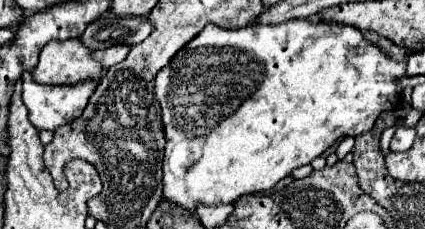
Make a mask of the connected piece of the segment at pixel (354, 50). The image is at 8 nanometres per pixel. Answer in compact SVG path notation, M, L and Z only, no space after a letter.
M292 19L278 25L248 25L244 29L220 29L216 25L204 27L156 77L156 97L162 105L162 121L166 133L166 153L164 153L164 197L188 209L196 211L196 203L232 203L240 195L260 193L272 189L280 179L288 177L294 169L312 163L326 149L330 149L338 139L346 135L360 135L368 131L378 115L386 109L394 109L400 103L402 87L396 83L400 77L406 77L406 61L396 61L384 53L378 45L364 39L362 31L352 25L342 23L324 23L316 19Z

